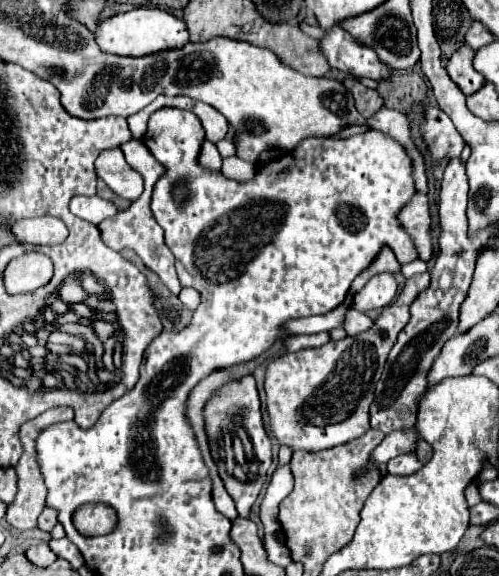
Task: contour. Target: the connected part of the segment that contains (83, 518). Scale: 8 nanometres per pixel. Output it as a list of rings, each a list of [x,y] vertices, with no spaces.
[[[87,503],[73,513],[73,523],[81,535],[95,537],[95,535],[107,535],[115,527],[113,517],[115,515],[111,511],[111,505]]]

